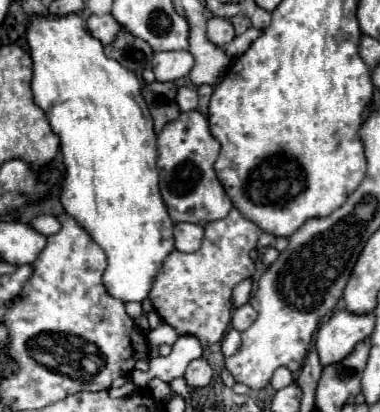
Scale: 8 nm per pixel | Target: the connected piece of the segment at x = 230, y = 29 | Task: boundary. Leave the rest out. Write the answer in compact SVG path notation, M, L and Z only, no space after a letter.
M210 17L208 19L208 39L218 47L224 47L226 43L230 43L234 39L234 25L230 23L230 19Z

